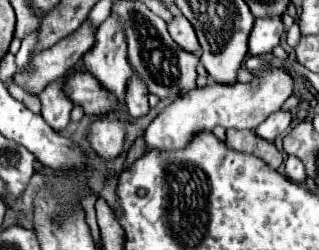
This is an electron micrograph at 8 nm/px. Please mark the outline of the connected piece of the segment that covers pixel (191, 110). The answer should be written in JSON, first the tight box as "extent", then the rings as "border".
{"extent":[145,67,295,151],"border":[[[269,67],[255,73],[253,81],[249,83],[233,83],[233,85],[209,83],[205,87],[195,87],[193,91],[177,97],[153,119],[153,123],[145,131],[147,149],[161,149],[161,151],[181,149],[193,139],[195,133],[205,129],[211,131],[215,125],[255,129],[261,121],[263,123],[255,129],[255,133],[267,141],[275,141],[275,137],[281,135],[293,121],[293,113],[281,109],[283,103],[293,95],[293,85],[295,85],[295,79],[287,69]]]}

